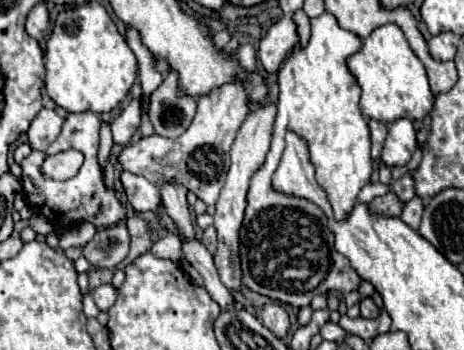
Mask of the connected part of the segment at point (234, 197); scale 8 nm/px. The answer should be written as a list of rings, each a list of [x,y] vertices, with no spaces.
[[[268,102],[258,110],[252,110],[246,120],[242,122],[236,140],[232,144],[232,164],[226,176],[226,184],[220,192],[220,200],[216,204],[216,214],[214,214],[214,228],[218,230],[218,252],[214,256],[220,280],[224,282],[224,286],[228,286],[230,290],[240,292],[244,288],[242,282],[242,270],[240,270],[240,226],[244,220],[244,210],[246,210],[246,194],[248,194],[248,186],[252,180],[252,174],[256,174],[256,170],[260,170],[260,166],[266,160],[266,154],[270,150],[270,140],[272,140],[272,126],[274,126],[274,118],[276,118],[276,104]]]

